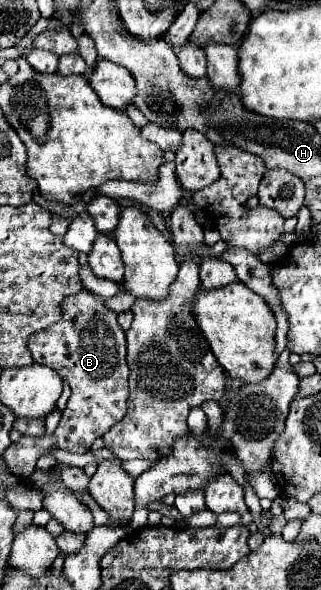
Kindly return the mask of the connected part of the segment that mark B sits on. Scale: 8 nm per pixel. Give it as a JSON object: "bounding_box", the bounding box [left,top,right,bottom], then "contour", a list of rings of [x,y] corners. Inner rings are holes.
{"bounding_box":[28,290,130,454],"contour":[[[80,290],[80,294],[64,300],[62,316],[60,316],[60,322],[56,322],[56,326],[40,334],[34,334],[28,340],[28,350],[36,364],[50,366],[72,388],[72,396],[68,398],[66,410],[62,410],[62,418],[54,432],[52,442],[66,452],[74,452],[74,454],[88,452],[92,442],[100,438],[104,432],[108,432],[126,414],[126,398],[130,392],[128,390],[128,364],[126,364],[126,338],[124,338],[124,330],[116,322],[116,312],[108,310],[104,306],[104,300],[98,294],[90,290]]]}

